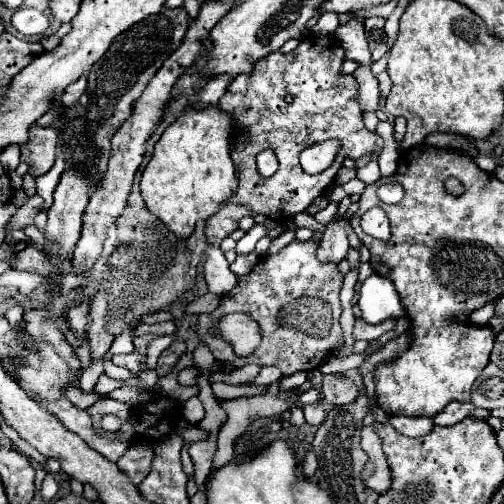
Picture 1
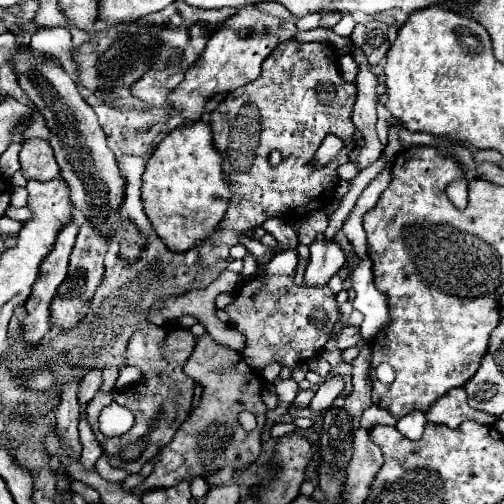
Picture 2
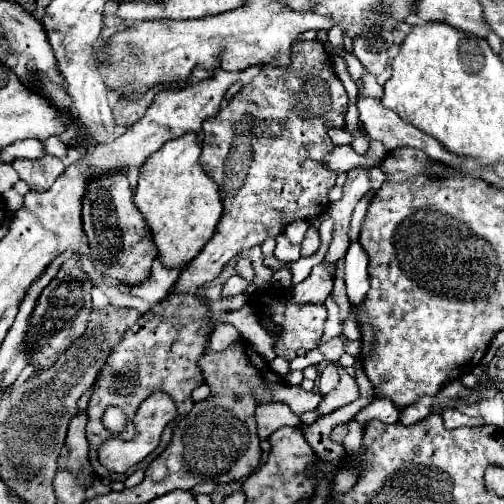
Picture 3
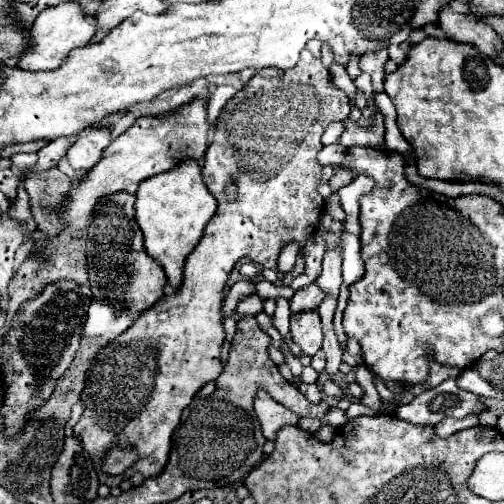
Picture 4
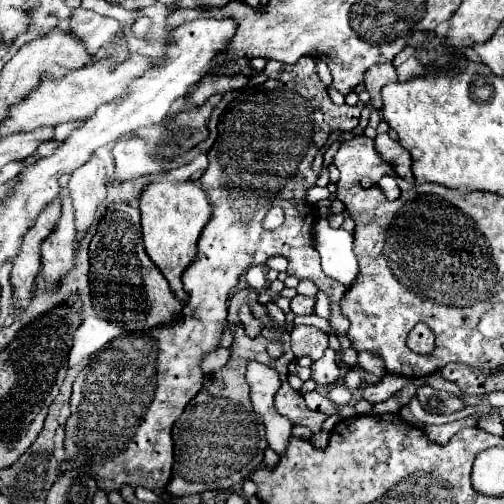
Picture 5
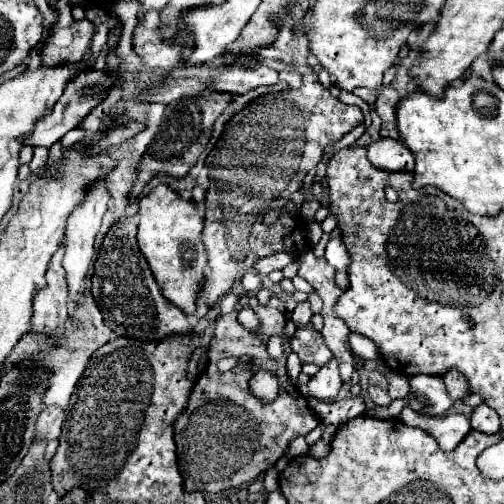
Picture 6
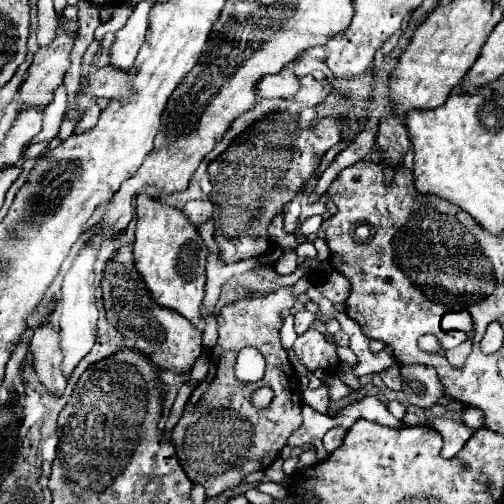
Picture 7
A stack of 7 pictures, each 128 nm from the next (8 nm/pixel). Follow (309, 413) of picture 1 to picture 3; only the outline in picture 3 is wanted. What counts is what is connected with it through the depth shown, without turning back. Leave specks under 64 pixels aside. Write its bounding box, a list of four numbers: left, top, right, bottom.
[318,364,340,396]

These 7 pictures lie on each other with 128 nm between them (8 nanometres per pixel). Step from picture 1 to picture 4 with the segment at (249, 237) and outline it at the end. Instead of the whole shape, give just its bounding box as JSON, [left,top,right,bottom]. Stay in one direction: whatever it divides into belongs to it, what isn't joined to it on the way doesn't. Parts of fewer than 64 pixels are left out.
[224,280,254,304]

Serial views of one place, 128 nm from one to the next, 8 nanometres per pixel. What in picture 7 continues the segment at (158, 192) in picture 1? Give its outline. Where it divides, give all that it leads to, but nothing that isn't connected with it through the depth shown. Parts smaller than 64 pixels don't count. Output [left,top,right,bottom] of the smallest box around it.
[134,194,210,326]

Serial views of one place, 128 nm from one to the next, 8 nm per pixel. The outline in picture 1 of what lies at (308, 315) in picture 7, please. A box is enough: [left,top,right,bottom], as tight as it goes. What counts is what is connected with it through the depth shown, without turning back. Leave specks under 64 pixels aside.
[320,216,348,264]

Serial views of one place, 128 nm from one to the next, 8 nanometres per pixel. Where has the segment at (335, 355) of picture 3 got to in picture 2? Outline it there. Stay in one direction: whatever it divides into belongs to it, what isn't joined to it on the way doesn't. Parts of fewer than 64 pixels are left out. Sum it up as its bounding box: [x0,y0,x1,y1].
[338,326,362,350]

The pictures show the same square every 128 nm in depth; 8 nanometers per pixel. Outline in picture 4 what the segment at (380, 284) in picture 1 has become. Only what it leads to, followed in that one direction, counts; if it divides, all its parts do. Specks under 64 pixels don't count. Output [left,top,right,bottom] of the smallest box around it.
[342,232,364,286]

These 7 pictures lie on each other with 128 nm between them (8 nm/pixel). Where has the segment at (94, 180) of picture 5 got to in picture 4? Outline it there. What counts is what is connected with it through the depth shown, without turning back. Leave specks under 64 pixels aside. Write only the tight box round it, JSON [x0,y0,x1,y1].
[66,124,112,178]

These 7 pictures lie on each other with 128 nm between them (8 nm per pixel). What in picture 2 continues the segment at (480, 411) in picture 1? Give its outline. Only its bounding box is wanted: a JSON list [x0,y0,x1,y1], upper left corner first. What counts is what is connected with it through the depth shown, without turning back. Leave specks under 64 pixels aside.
[426,388,494,428]

